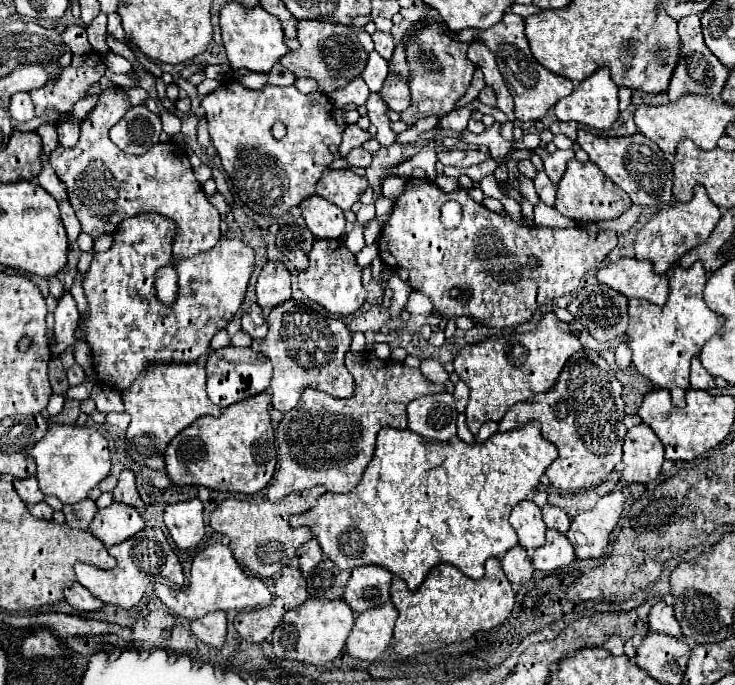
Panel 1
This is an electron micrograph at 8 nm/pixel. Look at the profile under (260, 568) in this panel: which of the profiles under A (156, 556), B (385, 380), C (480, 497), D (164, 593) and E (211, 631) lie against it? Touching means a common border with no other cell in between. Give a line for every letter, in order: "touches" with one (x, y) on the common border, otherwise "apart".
A: apart
B: touches (298, 491)
C: touches (303, 512)
D: touches (241, 564)
E: apart

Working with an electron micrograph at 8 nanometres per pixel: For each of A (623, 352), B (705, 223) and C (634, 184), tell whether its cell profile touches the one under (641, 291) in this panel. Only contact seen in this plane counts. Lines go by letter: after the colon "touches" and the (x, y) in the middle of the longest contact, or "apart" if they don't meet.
A: apart
B: touches (651, 263)
C: apart

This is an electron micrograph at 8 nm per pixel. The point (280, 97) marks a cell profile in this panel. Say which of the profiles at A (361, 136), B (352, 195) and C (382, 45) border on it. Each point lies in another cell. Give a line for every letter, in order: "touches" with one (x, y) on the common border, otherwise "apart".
A: touches (342, 138)
B: touches (319, 179)
C: apart

